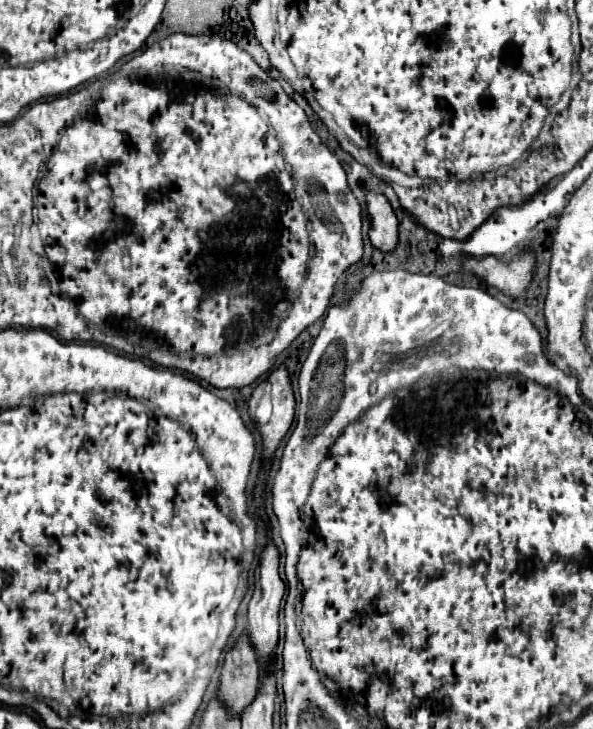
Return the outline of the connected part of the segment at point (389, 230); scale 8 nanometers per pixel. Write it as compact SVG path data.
M366 191L366 205L370 215L370 241L380 251L392 251L398 241L398 219L390 201L382 193Z

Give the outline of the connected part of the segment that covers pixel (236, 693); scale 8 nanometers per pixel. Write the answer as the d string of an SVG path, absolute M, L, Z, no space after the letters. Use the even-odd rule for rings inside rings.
M248 633L240 635L234 647L224 655L222 677L220 677L220 697L236 713L240 713L256 695L258 687L256 651L248 643Z

